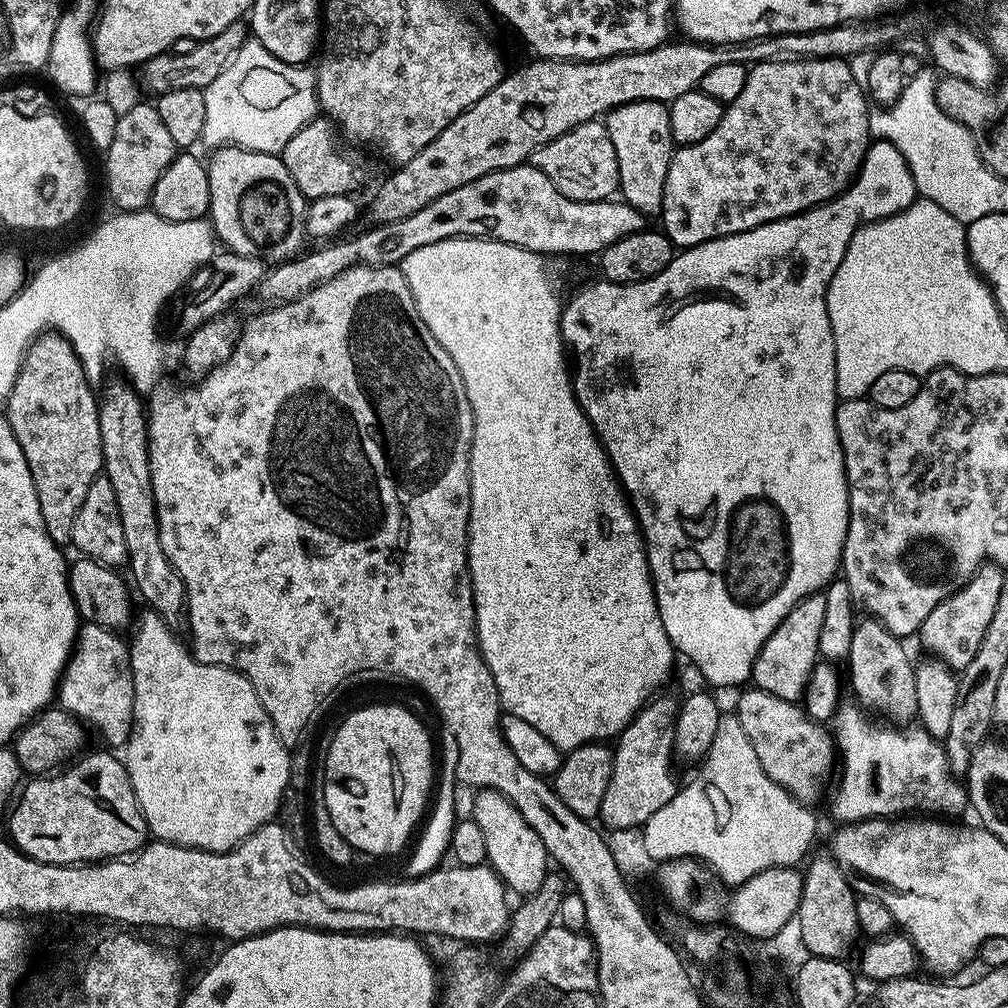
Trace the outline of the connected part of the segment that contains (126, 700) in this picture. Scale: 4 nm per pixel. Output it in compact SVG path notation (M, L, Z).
M83 623L77 631L76 642L73 644L72 654L64 665L64 672L57 684L56 700L59 707L71 716L86 723L92 724L107 743L107 747L123 747L132 732L134 708L134 682L131 649L129 645L118 637L113 629L98 626L97 624Z

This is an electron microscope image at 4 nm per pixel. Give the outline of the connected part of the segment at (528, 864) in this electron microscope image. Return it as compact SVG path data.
M482 788L475 793L471 819L478 822L486 841L487 863L505 885L537 886L550 871L550 857L542 838L534 834L534 826L522 818L515 806L494 788Z

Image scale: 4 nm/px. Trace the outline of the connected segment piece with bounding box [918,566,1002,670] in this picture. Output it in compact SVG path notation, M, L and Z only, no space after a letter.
M984 566L980 571L957 590L953 596L946 597L941 604L934 606L930 614L922 622L918 633L918 640L924 643L924 648L942 664L947 664L953 670L963 670L978 654L978 646L982 644L982 634L986 634L986 626L990 626L998 592L1002 579L1002 572L996 566Z

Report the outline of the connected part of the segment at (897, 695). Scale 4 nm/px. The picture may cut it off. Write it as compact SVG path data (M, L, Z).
M864 618L852 630L850 650L846 657L848 676L852 679L852 692L861 700L865 709L873 708L880 716L888 720L897 720L907 725L918 710L918 694L914 694L913 661L908 661L908 652L904 649L905 641L890 634L883 624L875 618Z

